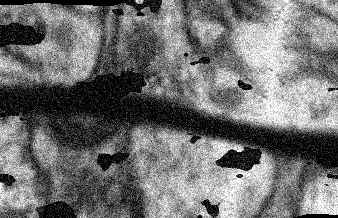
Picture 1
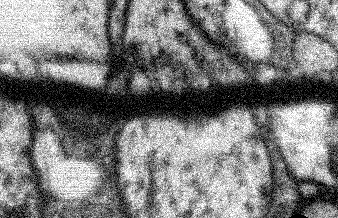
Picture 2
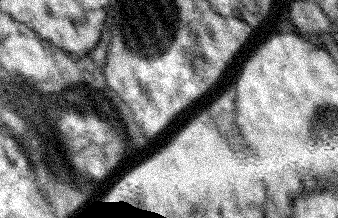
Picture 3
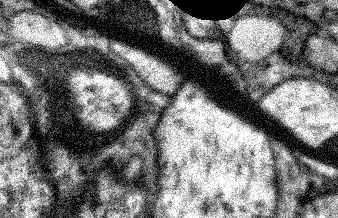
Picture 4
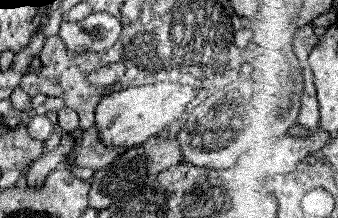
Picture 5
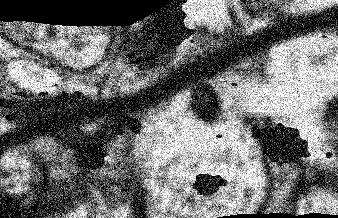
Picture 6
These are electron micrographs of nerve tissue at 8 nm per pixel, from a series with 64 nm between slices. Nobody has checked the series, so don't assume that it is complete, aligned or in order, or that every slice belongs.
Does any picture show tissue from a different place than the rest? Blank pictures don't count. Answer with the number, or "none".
5

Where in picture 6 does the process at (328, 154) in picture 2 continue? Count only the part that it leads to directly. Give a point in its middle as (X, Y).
(324, 101)

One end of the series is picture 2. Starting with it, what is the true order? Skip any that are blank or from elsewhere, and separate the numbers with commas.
2, 1, 6, 4, 3

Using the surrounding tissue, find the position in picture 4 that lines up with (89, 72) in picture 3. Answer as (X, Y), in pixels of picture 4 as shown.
(94, 39)

